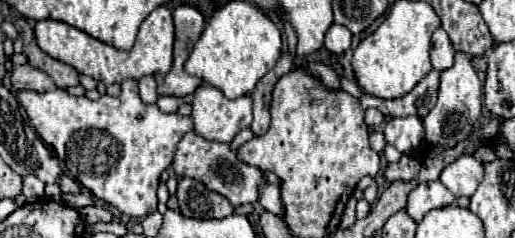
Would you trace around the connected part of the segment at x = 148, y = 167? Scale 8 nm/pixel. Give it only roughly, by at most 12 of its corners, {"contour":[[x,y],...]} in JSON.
{"contour":[[23,89],[33,129],[97,199],[157,211],[191,117]]}

